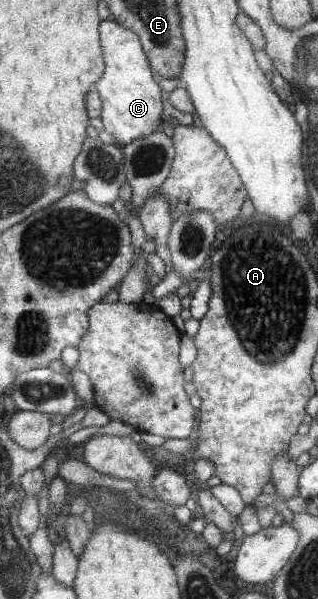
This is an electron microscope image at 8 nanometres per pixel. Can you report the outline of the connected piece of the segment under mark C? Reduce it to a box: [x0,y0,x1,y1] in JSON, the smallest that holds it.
[94,20,162,147]

